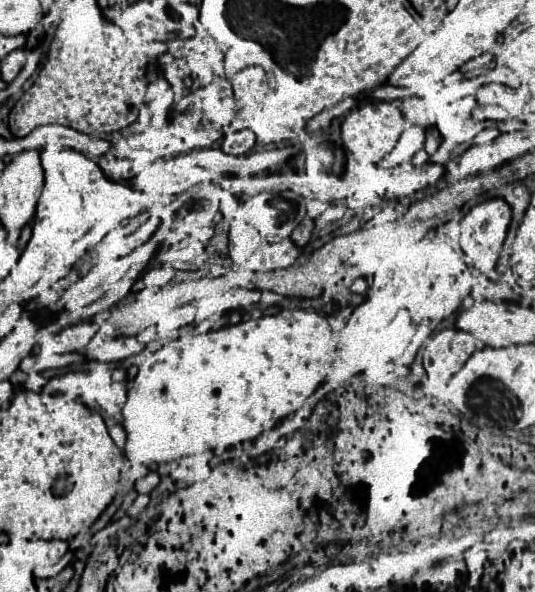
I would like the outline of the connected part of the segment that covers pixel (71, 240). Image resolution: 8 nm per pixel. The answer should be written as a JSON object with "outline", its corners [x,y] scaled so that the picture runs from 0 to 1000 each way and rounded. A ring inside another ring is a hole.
{"outline":[[[77,253],[77,274],[84,284],[84,314],[69,345],[69,375],[62,389],[107,389],[107,399],[95,402],[92,392],[62,392],[50,416],[80,416],[80,429],[62,429],[47,436],[50,446],[95,446],[95,476],[107,476],[121,466],[114,449],[125,443],[125,463],[159,426],[174,422],[200,392],[234,378],[241,365],[252,365],[249,351],[249,318],[234,307],[207,304],[181,274],[166,270],[159,260],[140,253],[95,257]],[[73,395],[73,399],[69,399]],[[107,412],[107,426],[95,419]]]}

